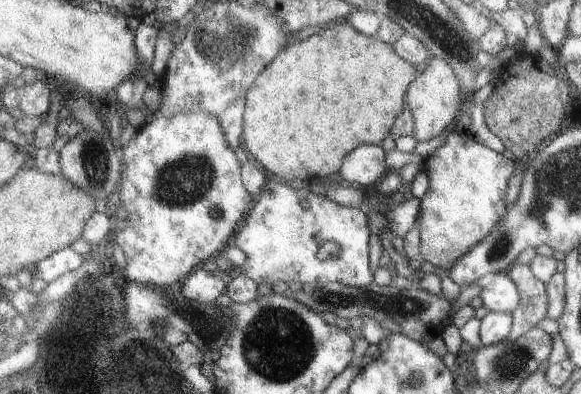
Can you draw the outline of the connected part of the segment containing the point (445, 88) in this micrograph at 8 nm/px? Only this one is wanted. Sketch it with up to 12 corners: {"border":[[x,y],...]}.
{"border":[[435,56],[405,90],[412,135],[427,141],[462,109],[453,70]]}

